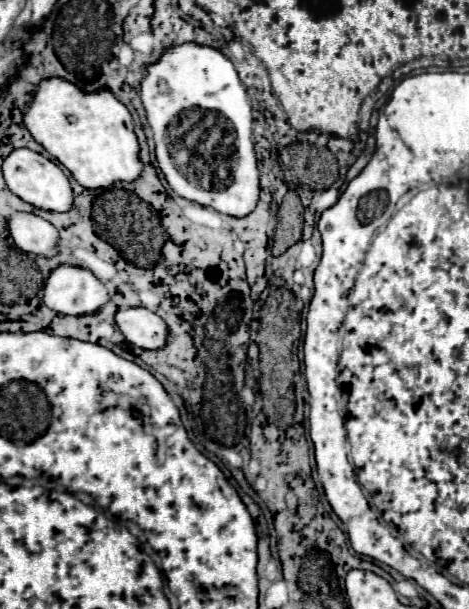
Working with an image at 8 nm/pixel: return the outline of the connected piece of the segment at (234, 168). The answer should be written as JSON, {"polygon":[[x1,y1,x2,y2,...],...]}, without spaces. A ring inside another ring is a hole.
{"polygon":[[183,42,165,48,157,62,145,68,141,80,141,102,153,130,155,156,171,190,185,200,213,206,229,216,247,216,259,198,259,172,253,150,253,116,249,96,231,60,213,46]]}

